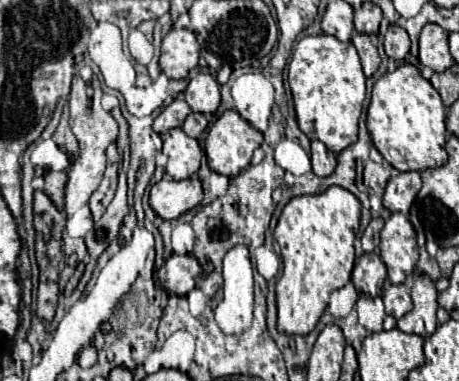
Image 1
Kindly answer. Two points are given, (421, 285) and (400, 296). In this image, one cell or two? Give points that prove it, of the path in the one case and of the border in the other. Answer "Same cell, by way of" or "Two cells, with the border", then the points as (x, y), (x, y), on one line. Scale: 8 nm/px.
Two cells, with the border (398, 320), (400, 320), (404, 315), (406, 315), (408, 311), (411, 311), (413, 307), (409, 285)

